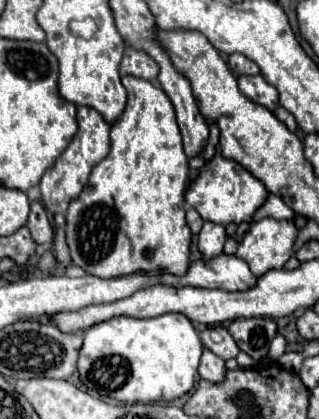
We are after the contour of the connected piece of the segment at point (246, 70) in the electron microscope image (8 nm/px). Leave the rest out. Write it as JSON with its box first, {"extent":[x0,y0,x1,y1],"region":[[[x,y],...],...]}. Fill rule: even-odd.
{"extent":[228,53,260,75],"region":[[[240,53],[230,55],[228,65],[236,75],[260,75],[260,67],[254,61],[250,61],[248,57],[240,55]]]}

